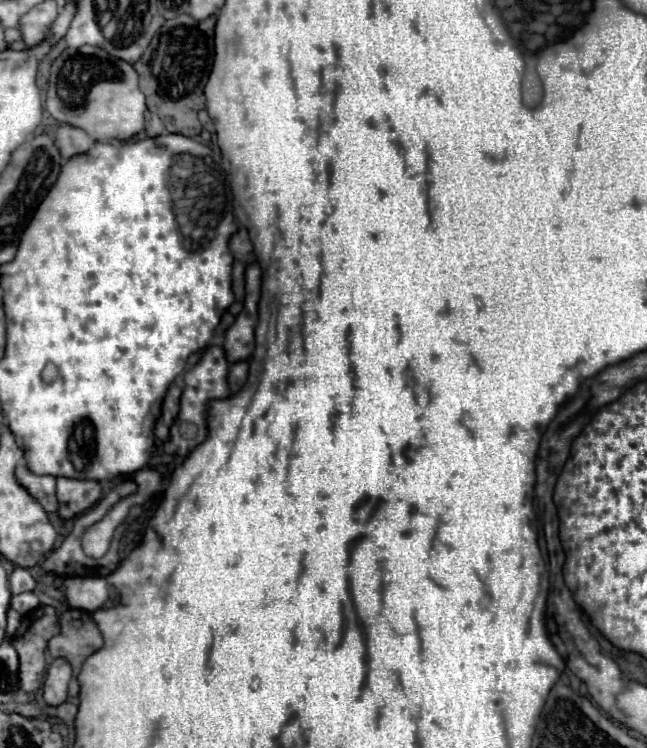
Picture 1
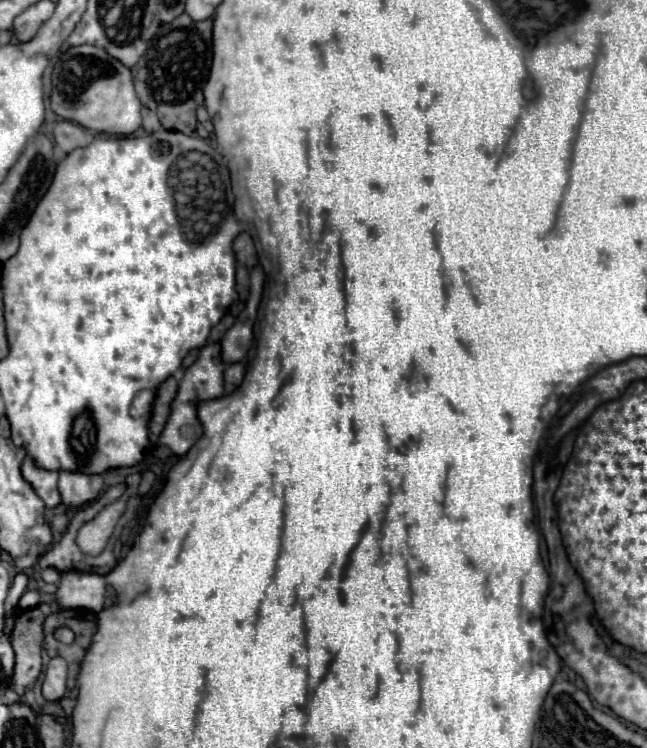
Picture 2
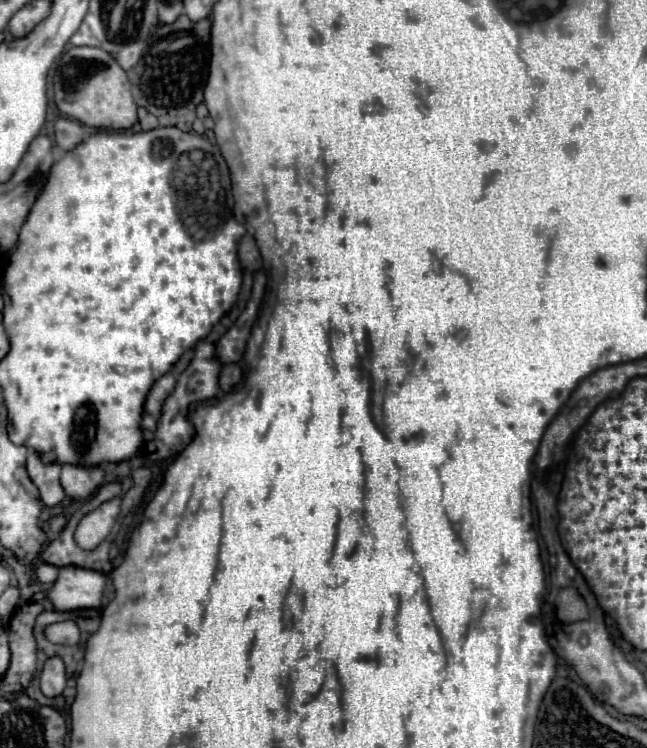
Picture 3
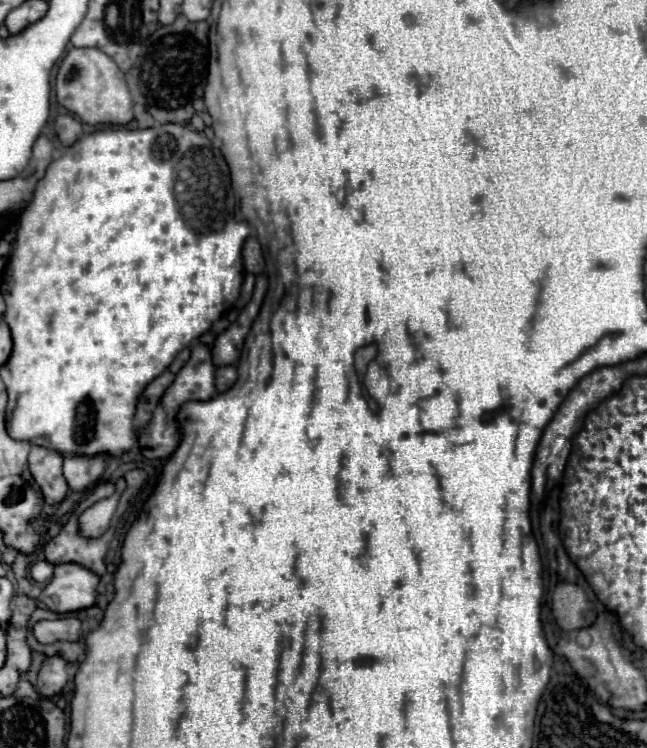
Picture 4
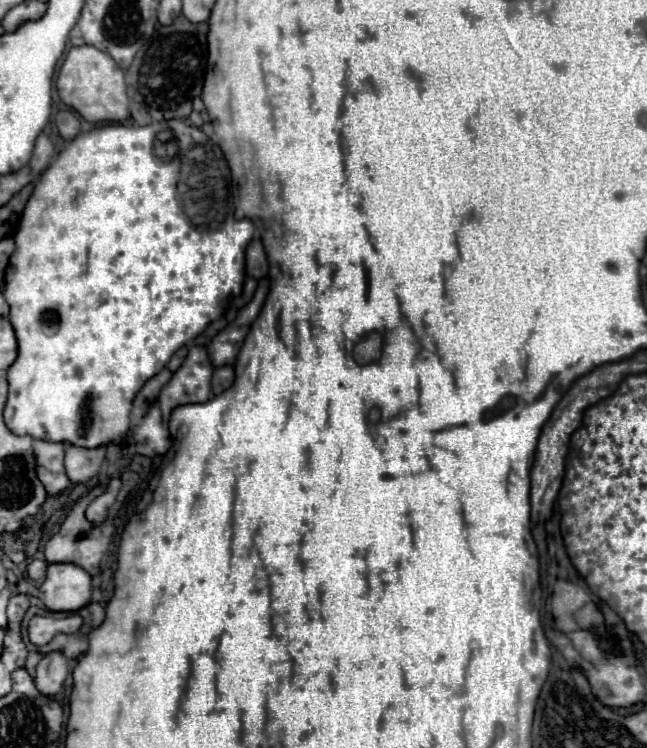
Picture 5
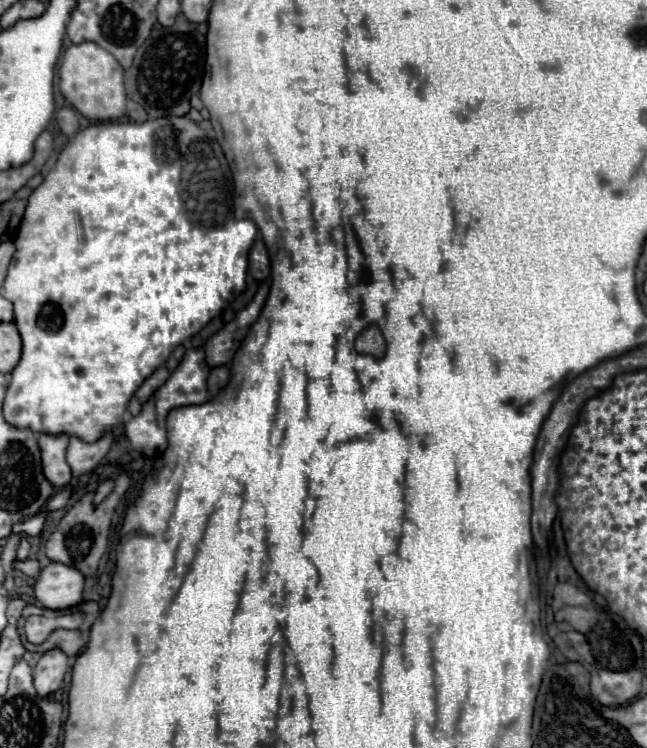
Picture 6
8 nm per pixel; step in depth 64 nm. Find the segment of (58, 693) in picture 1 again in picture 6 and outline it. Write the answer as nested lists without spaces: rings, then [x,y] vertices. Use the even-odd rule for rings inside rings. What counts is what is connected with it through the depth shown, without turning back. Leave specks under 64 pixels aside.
[[[54,648],[42,654],[40,662],[34,668],[34,686],[40,696],[48,696],[62,686],[64,674],[68,668],[68,658],[62,650]]]

